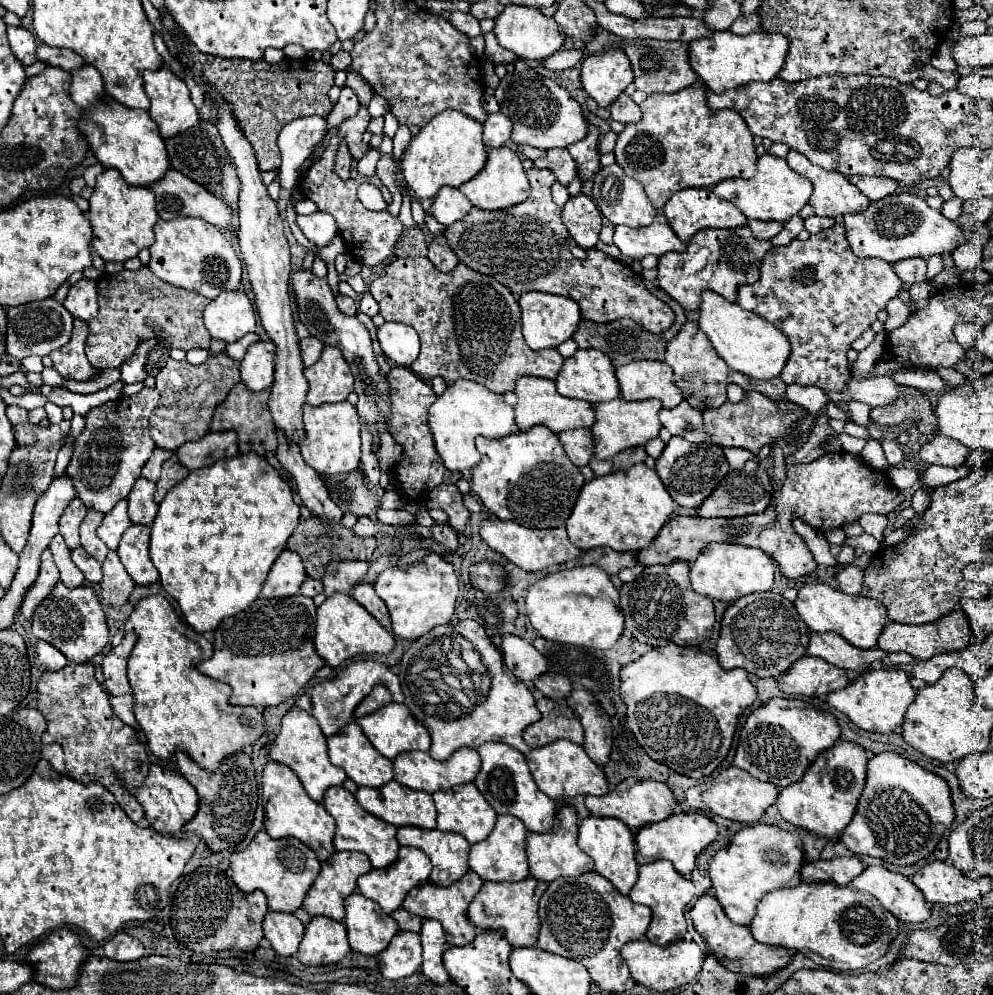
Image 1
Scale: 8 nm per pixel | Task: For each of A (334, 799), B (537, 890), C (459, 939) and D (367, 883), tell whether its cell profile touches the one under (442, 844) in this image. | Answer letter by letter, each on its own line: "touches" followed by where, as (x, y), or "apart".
A: touches (397, 838)
B: apart
C: touches (452, 883)
D: touches (425, 855)

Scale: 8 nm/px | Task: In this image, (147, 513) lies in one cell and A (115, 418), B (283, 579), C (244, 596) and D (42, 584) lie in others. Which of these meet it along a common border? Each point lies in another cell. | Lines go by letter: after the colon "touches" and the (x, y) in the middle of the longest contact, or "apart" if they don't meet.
A: touches (132, 487)
B: apart
C: touches (155, 515)
D: apart

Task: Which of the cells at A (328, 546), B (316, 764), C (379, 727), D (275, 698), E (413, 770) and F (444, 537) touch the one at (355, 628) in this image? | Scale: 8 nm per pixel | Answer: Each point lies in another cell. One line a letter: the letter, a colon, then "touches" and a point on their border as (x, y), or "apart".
A: apart
B: apart
C: apart
D: touches (313, 638)
E: apart
F: apart

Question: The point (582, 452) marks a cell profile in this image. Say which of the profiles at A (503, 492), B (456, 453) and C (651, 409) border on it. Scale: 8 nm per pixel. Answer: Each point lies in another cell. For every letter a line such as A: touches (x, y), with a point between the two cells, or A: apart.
A: touches (566, 453)
B: apart
C: touches (593, 442)

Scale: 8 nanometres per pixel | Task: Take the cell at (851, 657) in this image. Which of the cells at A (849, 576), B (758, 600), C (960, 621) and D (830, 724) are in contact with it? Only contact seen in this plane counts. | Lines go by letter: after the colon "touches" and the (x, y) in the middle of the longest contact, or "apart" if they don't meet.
A: apart
B: touches (808, 643)
C: touches (882, 649)
D: apart

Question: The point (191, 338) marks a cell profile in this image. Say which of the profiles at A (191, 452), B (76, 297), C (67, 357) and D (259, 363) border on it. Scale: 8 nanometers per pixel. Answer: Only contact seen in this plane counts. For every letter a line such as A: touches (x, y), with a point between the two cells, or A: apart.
A: apart
B: touches (97, 303)
C: touches (84, 351)
D: apart

